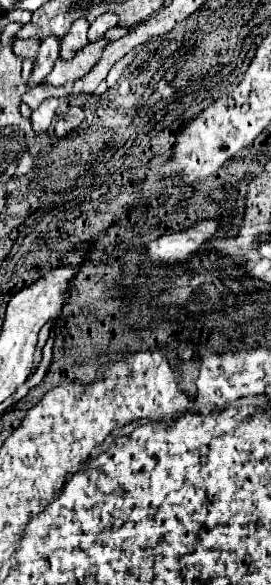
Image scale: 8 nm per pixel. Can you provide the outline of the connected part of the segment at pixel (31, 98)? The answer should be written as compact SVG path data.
M68 81L66 85L62 87L54 87L54 85L48 85L48 83L42 83L40 87L30 87L24 95L22 95L22 103L26 103L32 111L38 109L38 105L48 99L48 97L68 97L72 93L72 81Z

